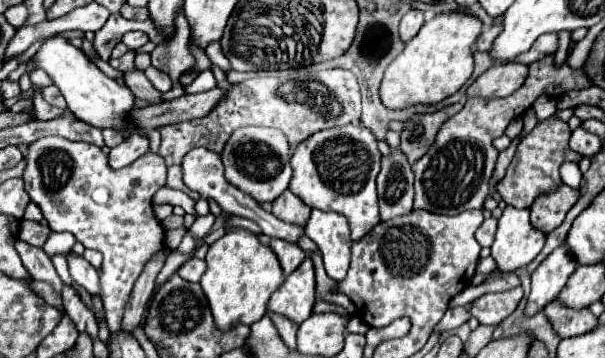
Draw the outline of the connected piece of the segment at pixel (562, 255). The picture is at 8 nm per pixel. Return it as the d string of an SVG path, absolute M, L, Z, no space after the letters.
M561 244L559 248L555 248L531 276L531 294L525 308L527 314L535 314L545 308L545 304L555 300L575 268L577 264L567 252L567 246Z

